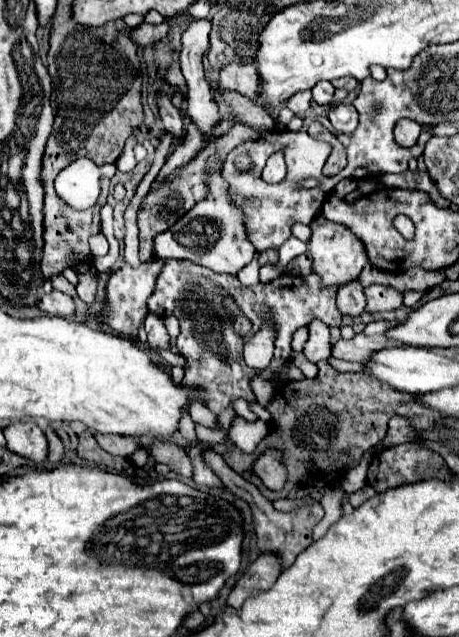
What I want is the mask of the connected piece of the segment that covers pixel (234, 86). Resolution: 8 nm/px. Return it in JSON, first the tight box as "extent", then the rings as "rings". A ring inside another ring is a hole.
{"extent":[219,64,261,102],"rings":[[[231,64],[219,72],[219,90],[221,92],[239,92],[241,96],[249,98],[251,102],[259,100],[261,76],[253,64]]]}

